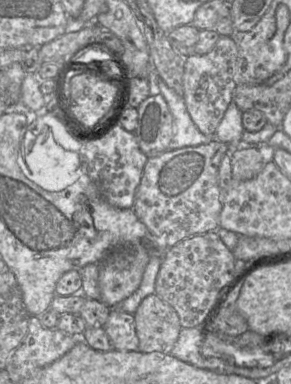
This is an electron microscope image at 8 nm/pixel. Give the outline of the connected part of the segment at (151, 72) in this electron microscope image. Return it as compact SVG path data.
M151 57L148 63L147 79L150 85L150 95L162 94L173 116L174 135L168 150L196 147L212 141L212 137L204 135L194 124L186 108L183 96L168 87L159 76Z

